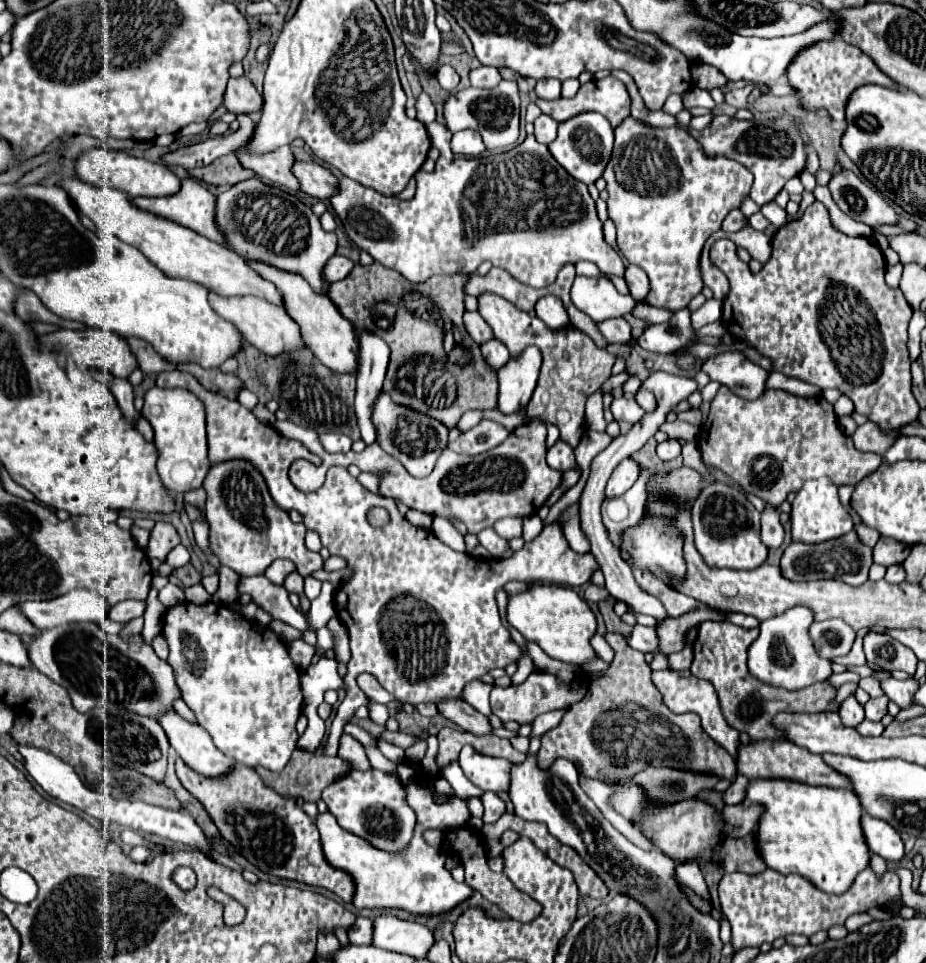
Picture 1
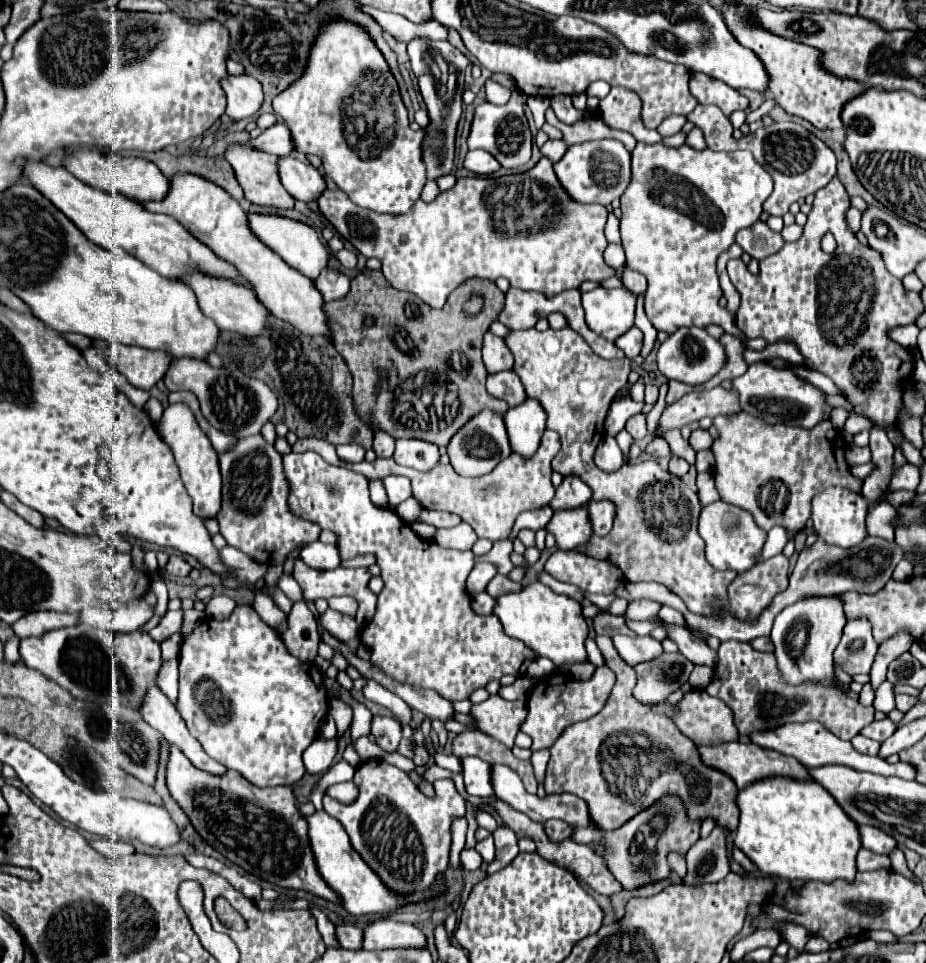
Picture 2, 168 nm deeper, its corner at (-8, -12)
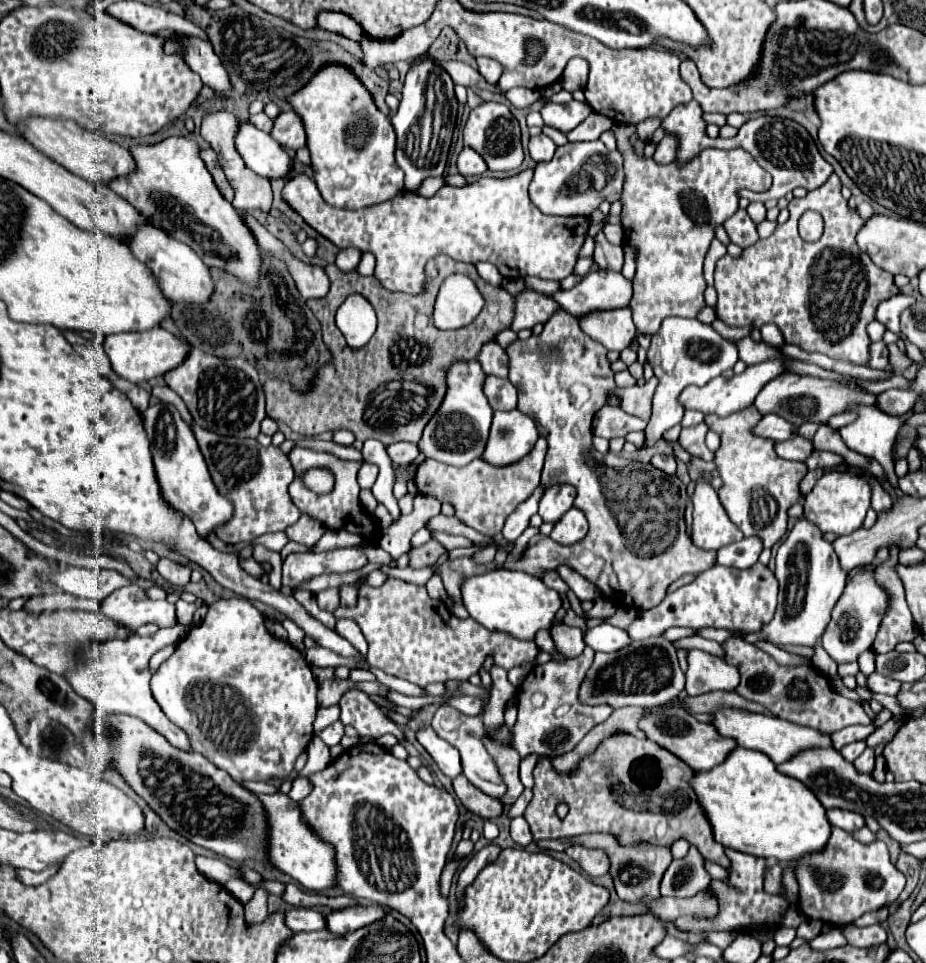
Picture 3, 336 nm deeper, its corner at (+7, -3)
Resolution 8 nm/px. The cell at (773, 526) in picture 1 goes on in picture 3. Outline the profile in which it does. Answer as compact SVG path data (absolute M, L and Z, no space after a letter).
M755 564L749 570L735 570L725 566L713 566L697 576L695 582L681 586L679 590L667 594L661 606L647 610L643 616L635 618L627 628L631 640L645 640L653 636L661 636L667 628L673 626L689 626L689 628L725 628L737 630L743 634L759 632L767 622L771 622L777 606L777 580L773 572Z

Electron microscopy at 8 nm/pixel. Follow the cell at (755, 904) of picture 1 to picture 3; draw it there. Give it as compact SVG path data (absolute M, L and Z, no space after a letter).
M833 828L831 838L825 844L823 852L803 854L791 866L799 884L799 908L805 914L805 918L815 918L837 928L853 924L865 912L877 910L885 904L893 904L905 888L905 876L891 864L887 846L881 840L873 840L871 844L861 844L853 834L839 828Z

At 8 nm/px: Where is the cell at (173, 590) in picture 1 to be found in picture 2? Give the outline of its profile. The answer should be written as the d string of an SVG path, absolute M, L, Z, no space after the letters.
M178 609L178 611L168 611L166 615L164 615L164 619L152 629L152 637L158 641L158 643L162 643L166 637L170 637L170 635L174 635L174 633L180 633L180 629L182 629L182 617L184 617L184 611L182 609Z

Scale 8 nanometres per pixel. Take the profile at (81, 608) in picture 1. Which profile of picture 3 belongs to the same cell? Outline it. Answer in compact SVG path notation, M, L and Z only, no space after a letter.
M135 584L109 594L101 606L101 612L115 622L125 622L133 630L143 624L157 624L159 628L177 624L173 604L167 600L151 600L147 592Z

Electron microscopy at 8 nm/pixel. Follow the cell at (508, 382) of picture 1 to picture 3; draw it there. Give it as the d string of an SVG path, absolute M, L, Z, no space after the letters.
M511 410L509 414L495 412L489 442L481 458L491 466L511 466L533 450L537 438L537 426L527 414L519 410Z

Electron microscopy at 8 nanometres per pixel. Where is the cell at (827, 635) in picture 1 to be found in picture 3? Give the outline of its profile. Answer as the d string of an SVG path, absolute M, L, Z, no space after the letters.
M867 568L859 570L851 578L845 592L841 594L839 602L835 604L831 612L831 622L821 638L821 646L837 664L857 660L857 656L863 650L871 648L887 610L889 610L889 596L887 596L887 590L875 580L875 570L867 570Z

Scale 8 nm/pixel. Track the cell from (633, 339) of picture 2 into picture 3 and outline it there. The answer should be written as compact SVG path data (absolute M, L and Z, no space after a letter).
M629 306L615 310L593 310L581 316L579 322L581 330L595 342L601 342L607 350L621 352L637 336Z

